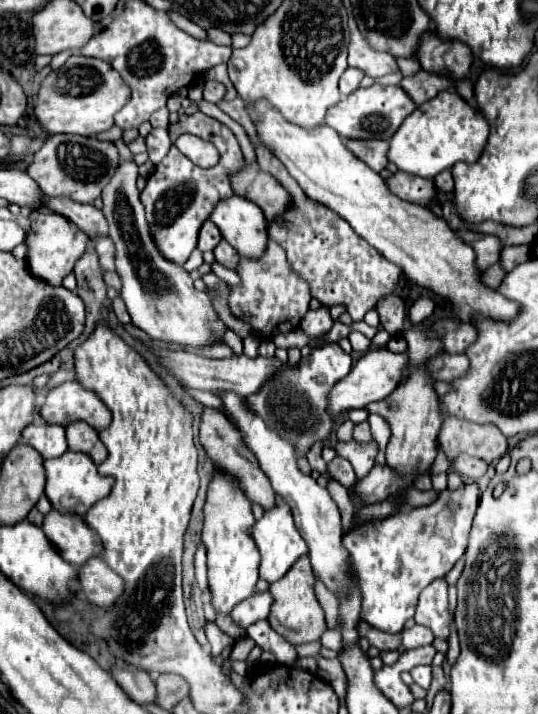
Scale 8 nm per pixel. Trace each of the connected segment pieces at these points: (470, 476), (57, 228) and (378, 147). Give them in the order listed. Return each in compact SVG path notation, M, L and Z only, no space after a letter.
M459 454L453 460L453 468L467 480L479 480L487 472L487 462L467 456L467 454Z
M45 206L35 208L29 214L29 222L31 222L31 230L25 238L29 270L37 280L43 280L51 286L61 286L63 278L73 272L75 262L83 256L85 246L89 242L87 234L83 234L77 226L73 226L73 222L67 222L67 218L63 218L61 214L55 214Z
M345 138L345 146L375 172L381 172L389 162L387 160L387 150L389 150L387 140L353 140L353 138Z

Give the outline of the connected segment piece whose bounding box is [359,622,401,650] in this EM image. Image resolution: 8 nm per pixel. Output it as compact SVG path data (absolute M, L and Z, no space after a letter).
M367 622L359 624L359 636L365 636L369 640L369 644L379 650L399 650L401 648L401 632L387 634L387 632L375 630Z

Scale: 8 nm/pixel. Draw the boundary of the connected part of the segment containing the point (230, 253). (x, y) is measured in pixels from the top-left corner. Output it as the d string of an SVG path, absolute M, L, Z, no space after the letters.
M221 240L219 246L217 246L213 252L215 252L215 260L217 260L221 266L225 266L225 268L229 268L229 270L235 270L235 268L237 268L237 264L239 264L239 254L233 250L233 246L231 246L229 242Z

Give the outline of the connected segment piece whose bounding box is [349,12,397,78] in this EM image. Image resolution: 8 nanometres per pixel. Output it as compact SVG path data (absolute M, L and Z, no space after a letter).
M349 12L349 28L351 28L351 42L349 42L349 66L359 66L365 70L367 76L379 78L383 74L389 74L397 70L397 62L391 54L375 50L367 38L357 28L357 22L353 14Z

